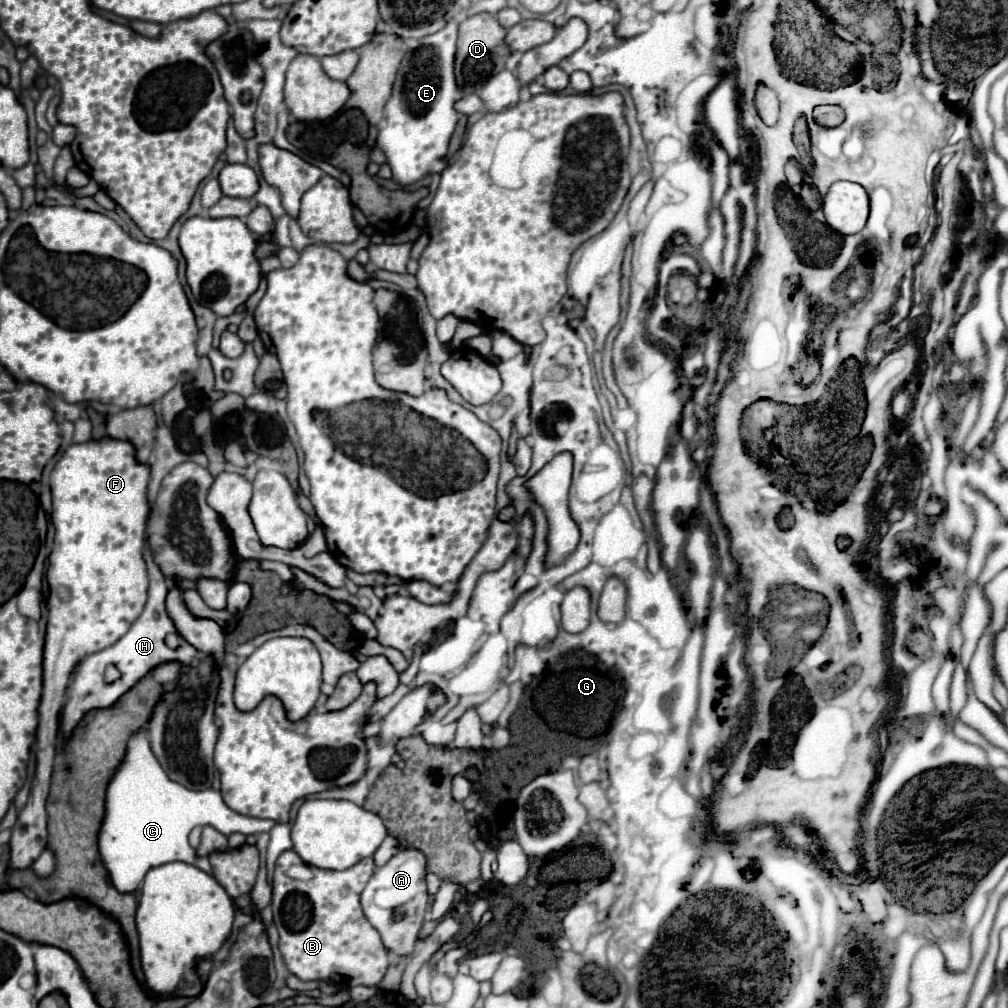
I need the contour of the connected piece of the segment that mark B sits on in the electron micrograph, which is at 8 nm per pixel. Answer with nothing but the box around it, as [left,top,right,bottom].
[271,850,389,990]

